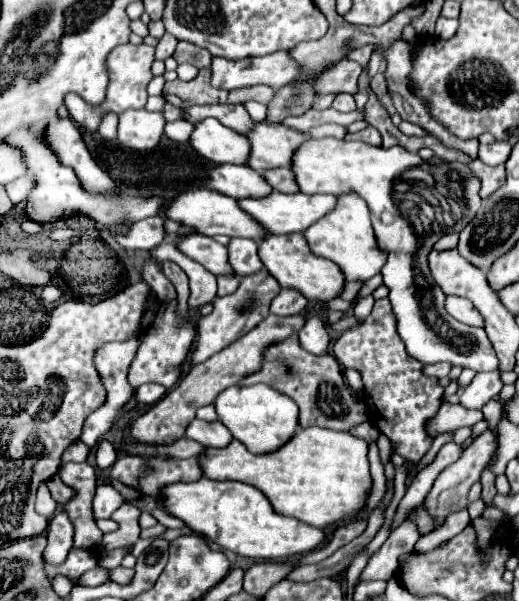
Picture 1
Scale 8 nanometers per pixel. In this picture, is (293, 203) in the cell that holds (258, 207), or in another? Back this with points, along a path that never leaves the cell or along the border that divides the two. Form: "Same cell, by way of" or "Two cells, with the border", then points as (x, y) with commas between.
Same cell, by way of (276, 208)

